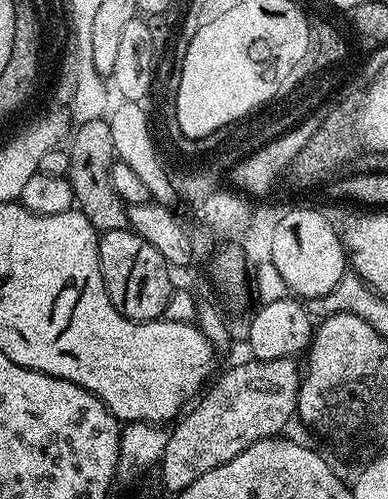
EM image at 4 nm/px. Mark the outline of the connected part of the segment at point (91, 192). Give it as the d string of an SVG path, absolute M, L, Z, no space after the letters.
M106 120L90 121L79 125L70 136L70 166L68 181L74 190L75 207L95 226L97 233L122 230L128 227L128 210L116 193L111 180L111 168L117 159L114 138L110 138L110 126Z

